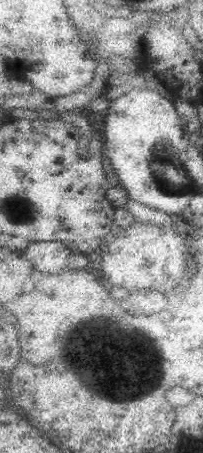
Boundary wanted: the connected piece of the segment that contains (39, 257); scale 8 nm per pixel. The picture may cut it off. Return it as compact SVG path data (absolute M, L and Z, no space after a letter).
M34 242L20 254L23 263L40 273L59 274L78 262L71 250L60 242Z

